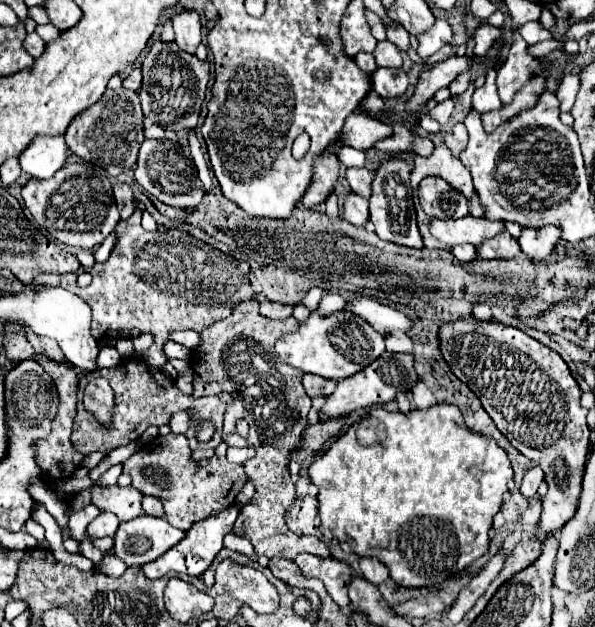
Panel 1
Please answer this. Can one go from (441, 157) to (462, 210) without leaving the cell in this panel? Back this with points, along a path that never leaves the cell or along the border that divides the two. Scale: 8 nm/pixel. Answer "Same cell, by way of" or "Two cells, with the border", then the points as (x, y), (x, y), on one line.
Two cells, with the border (417, 190), (419, 183), (425, 177), (437, 176), (450, 183), (463, 197), (469, 200)

